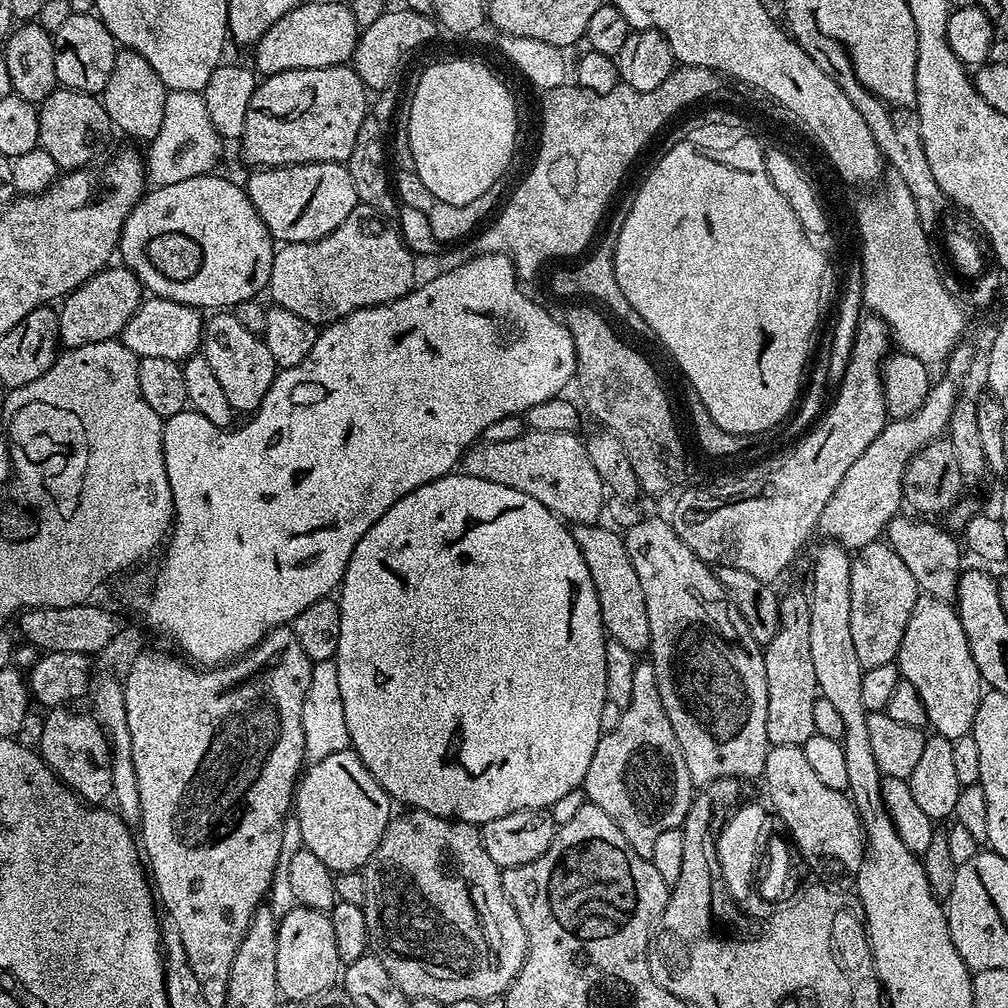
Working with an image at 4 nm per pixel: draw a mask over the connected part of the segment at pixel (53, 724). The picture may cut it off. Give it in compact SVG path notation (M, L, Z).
M67 707L51 709L40 728L40 745L38 751L45 764L56 773L57 778L64 783L75 796L80 797L89 806L100 806L112 795L112 749L108 746L108 738L104 735L104 727L100 725L95 715L75 716L67 712Z

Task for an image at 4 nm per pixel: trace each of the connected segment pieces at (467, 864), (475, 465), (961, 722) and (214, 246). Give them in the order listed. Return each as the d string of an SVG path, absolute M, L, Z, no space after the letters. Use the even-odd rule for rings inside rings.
M415 810L405 811L405 816L397 815L388 821L388 828L382 834L382 842L376 847L375 854L364 865L364 881L366 882L366 898L363 902L366 930L368 931L368 946L371 955L386 966L386 974L394 978L394 982L409 998L432 998L445 1006L463 1000L479 1000L481 1002L503 997L512 985L512 979L519 974L528 953L528 939L526 930L522 930L522 922L512 905L512 899L506 894L500 877L501 869L486 854L484 837L481 829L474 824L467 824L465 820L453 820L446 816L435 816L429 812Z
M525 431L518 438L512 439L510 442L477 442L464 453L462 457L463 475L473 476L474 478L486 478L486 482L498 482L502 486L510 486L510 490L522 490L522 494L530 494L530 498L538 498L538 502L542 502L542 506L546 506L555 516L559 516L565 522L577 524L595 524L601 518L600 511L604 508L604 496L606 497L606 486L602 482L602 478L598 478L598 470L594 470L594 462L590 462L590 454L583 439L579 440L576 432L566 433L542 433L536 431Z
M923 594L918 597L914 611L910 613L910 622L906 622L906 634L902 634L902 646L895 663L901 677L918 690L918 698L922 698L922 706L926 706L926 718L935 735L953 741L971 733L974 714L978 714L980 705L982 681L978 666L974 666L974 654L970 654L970 642L966 642L966 630L962 630L960 616L949 601Z
M209 174L145 191L122 226L118 256L152 296L201 310L232 310L238 302L259 297L267 289L276 248L272 235L250 202L247 191L224 176Z

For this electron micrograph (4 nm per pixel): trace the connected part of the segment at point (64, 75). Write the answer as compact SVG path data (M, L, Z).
M77 11L70 18L66 18L66 23L58 26L58 30L52 38L54 46L54 70L56 79L63 87L73 88L75 92L91 92L93 94L103 93L106 82L114 70L114 58L118 51L116 39L106 30L106 26L101 22L100 17Z

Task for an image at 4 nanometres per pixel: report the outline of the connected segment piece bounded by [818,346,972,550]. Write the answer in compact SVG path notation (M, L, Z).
M963 346L953 348L952 355L946 361L946 368L948 376L929 387L926 402L922 402L922 406L906 418L889 419L882 434L878 434L878 438L874 438L874 442L862 450L854 466L846 470L846 478L838 482L830 502L826 502L826 510L822 510L819 535L831 538L849 550L877 543L885 535L888 523L898 515L904 504L902 478L910 458L915 452L921 452L931 440L939 440L945 435L950 414L962 395L960 379L972 368L971 350Z

